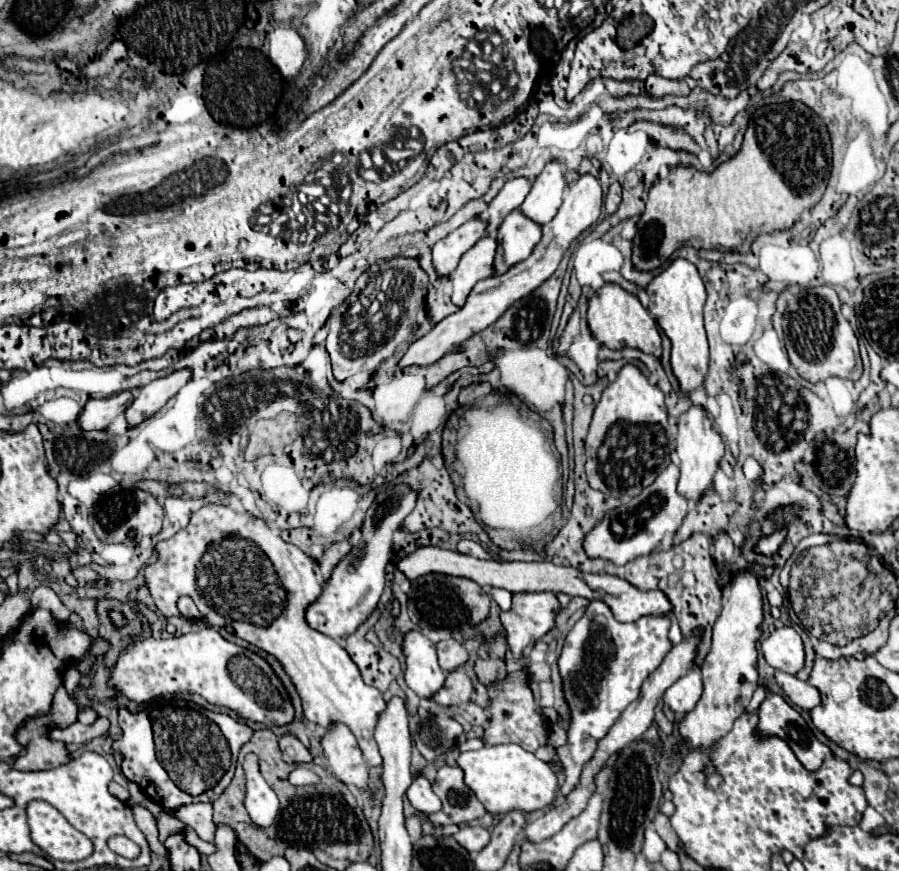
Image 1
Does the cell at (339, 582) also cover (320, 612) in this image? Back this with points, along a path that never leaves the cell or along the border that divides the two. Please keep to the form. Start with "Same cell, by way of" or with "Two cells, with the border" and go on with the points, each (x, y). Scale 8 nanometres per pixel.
Same cell, by way of (327, 595)

